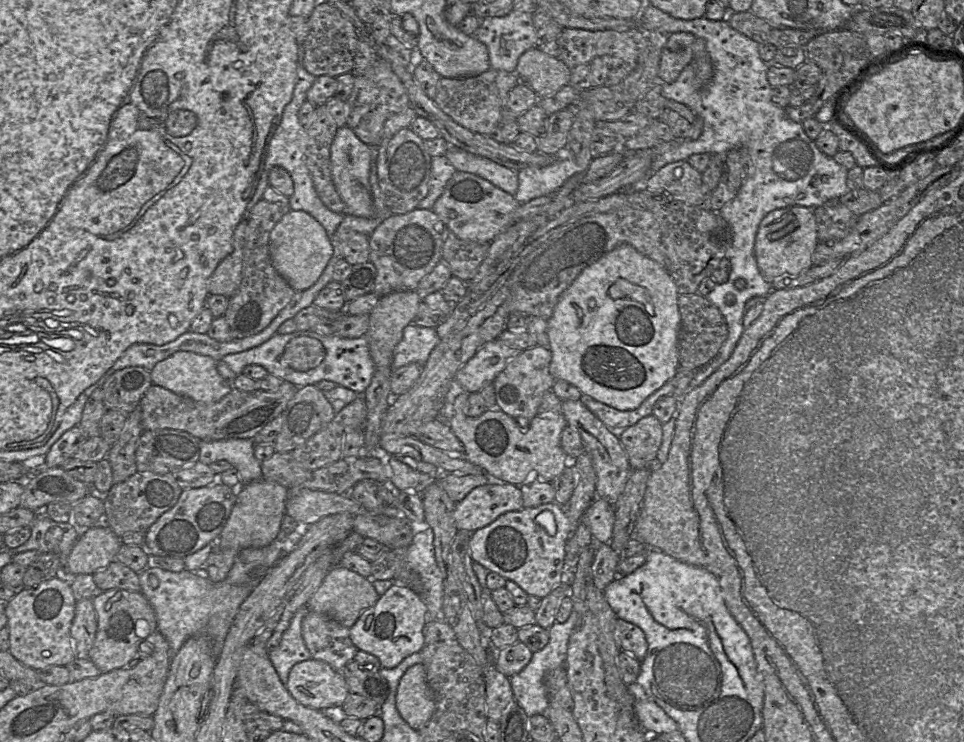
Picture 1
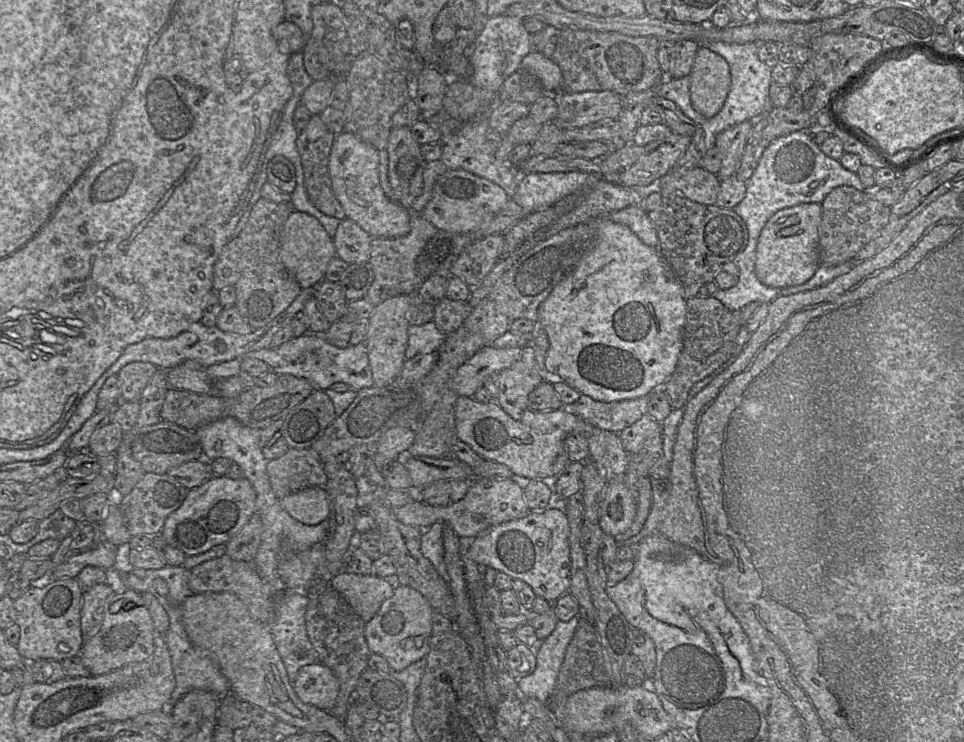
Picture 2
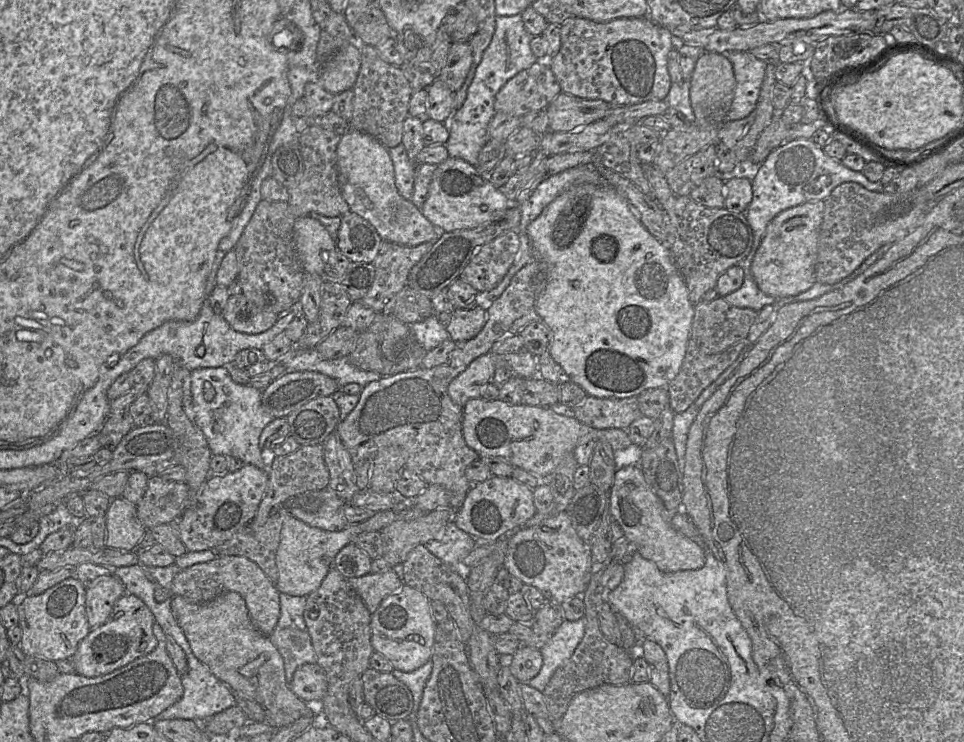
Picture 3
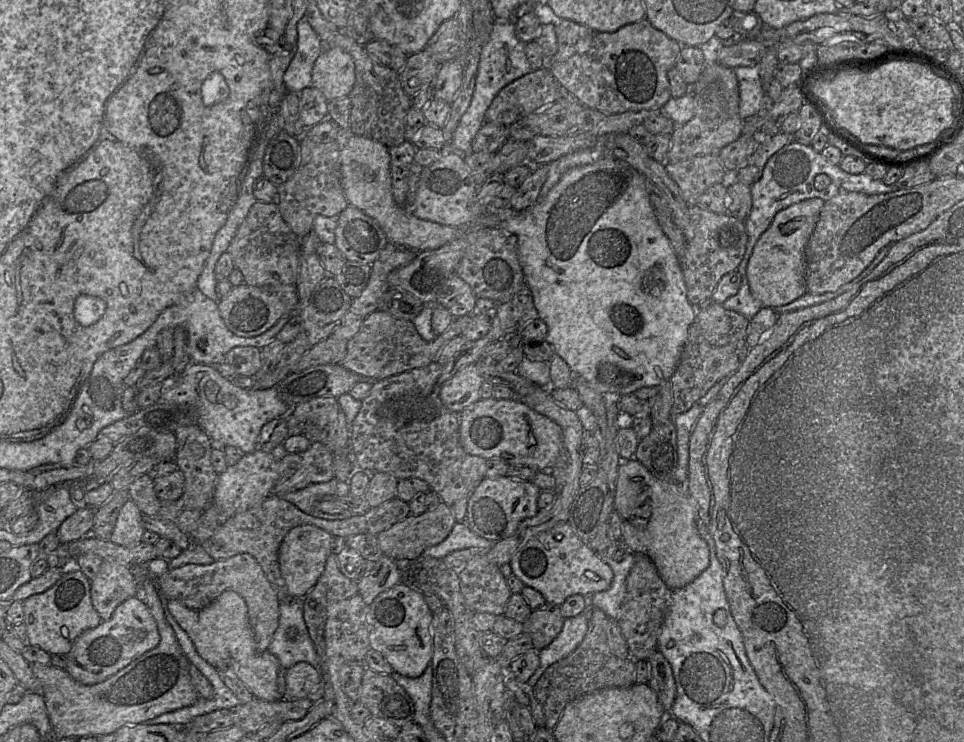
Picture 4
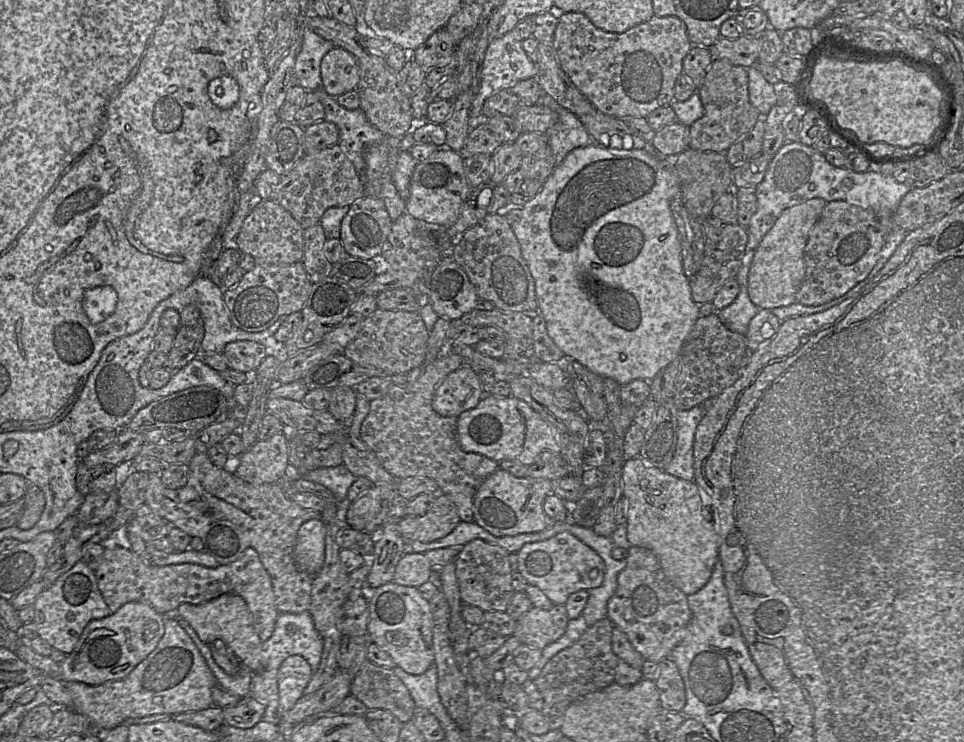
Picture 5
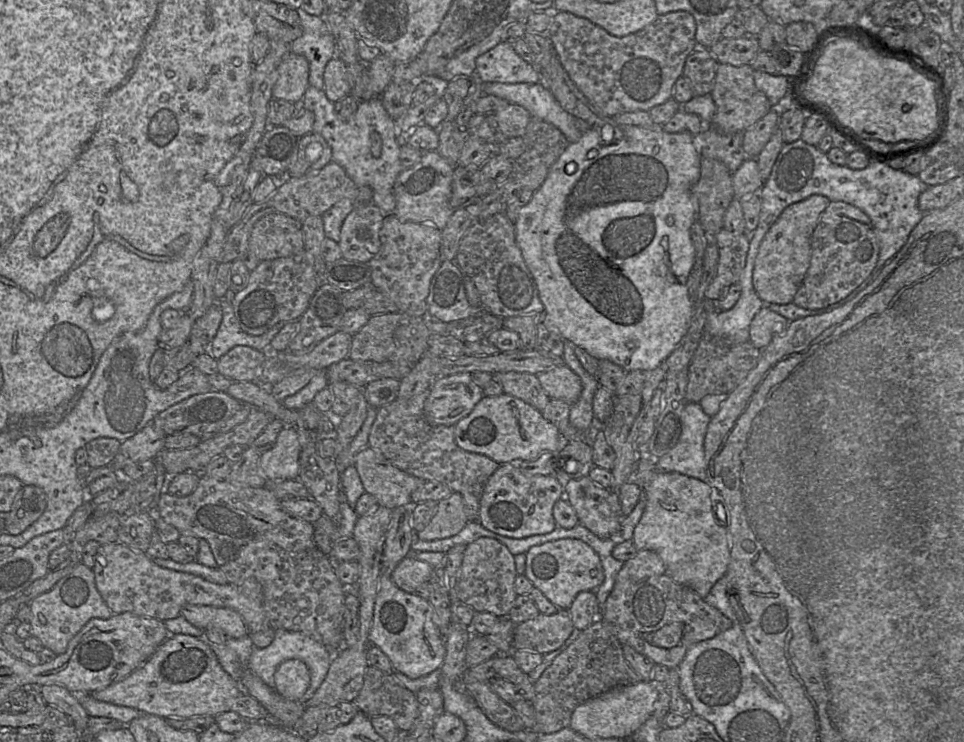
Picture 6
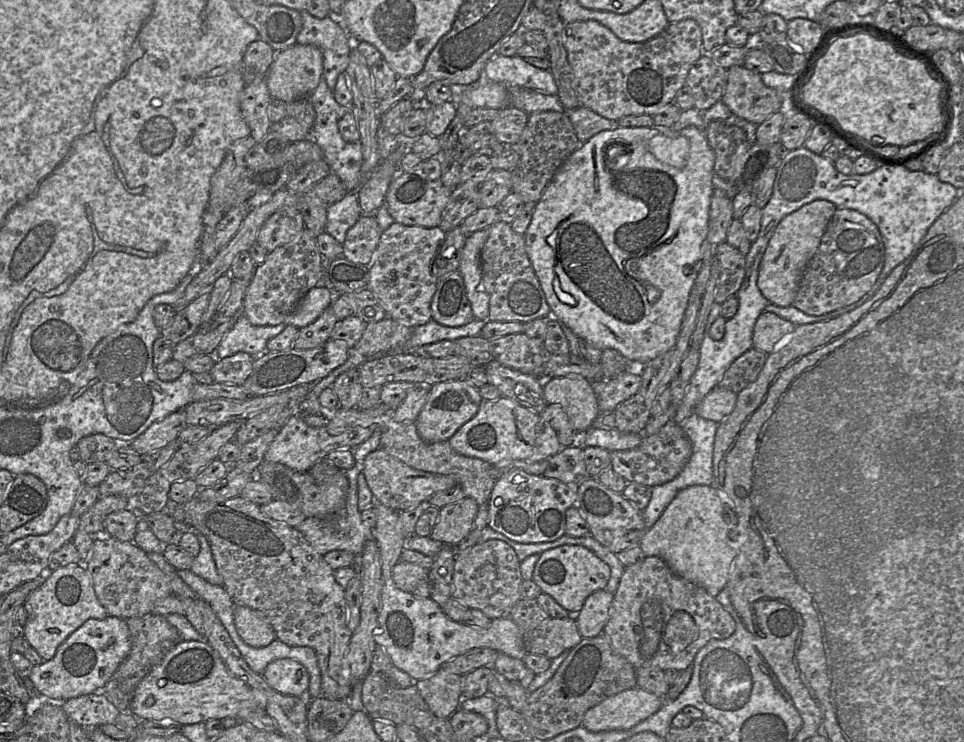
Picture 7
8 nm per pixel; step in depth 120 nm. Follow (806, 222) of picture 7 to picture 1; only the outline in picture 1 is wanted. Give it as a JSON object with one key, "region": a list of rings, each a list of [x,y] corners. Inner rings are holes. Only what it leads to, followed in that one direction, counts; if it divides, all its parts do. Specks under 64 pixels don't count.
{"region":[[[794,206],[775,209],[761,221],[755,239],[755,257],[766,282],[783,276],[799,275],[813,266],[813,253],[819,242],[814,209]]]}

